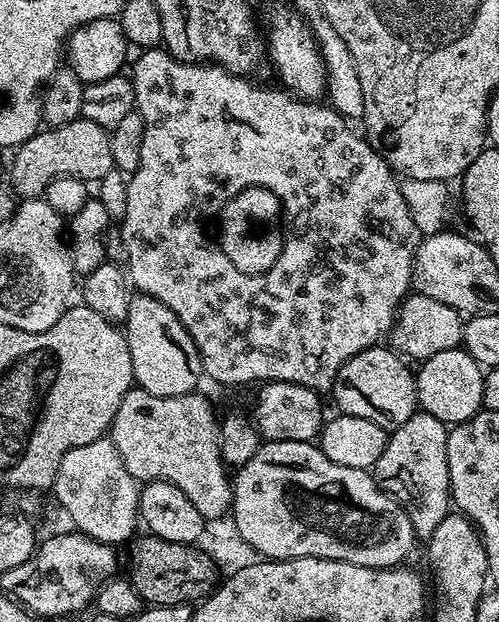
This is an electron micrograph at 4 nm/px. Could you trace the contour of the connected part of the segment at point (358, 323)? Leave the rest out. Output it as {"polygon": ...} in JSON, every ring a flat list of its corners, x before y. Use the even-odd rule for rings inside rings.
{"polygon":[[163,47,142,50,138,56,135,66,134,61,130,66,132,69,129,69,129,76,135,92,135,109,145,123,145,135,141,139,141,159,137,163,137,171,133,171,126,178,128,199,119,225,123,225,119,233,123,236,123,249,127,252,125,272,130,284,140,294,160,300,176,313,177,319,184,324,196,344,202,361,202,372,207,377,211,376,223,385,254,386,256,383,284,381,301,383,316,391,330,390,335,383,337,371,344,363,353,355,380,344,390,334,395,323,395,314,398,313,403,298,413,289,415,252,419,249,421,234,417,224,413,223,405,199,402,198,400,178,385,158,371,146,366,136,359,134,358,137,347,126,350,125,348,118,332,109,330,104,300,99,282,88,262,89,261,86,255,85,259,83,254,80,238,77,236,73,230,73,219,65,177,61,175,56],[249,185,260,185,279,197,281,217,285,222,285,240,281,255,277,263,273,263,273,267,269,267,269,271,261,275,245,275,237,271,237,267,233,267,233,263,225,259,225,251,221,251,218,240,211,238,210,241,203,230,203,205,222,206,223,202]]}

